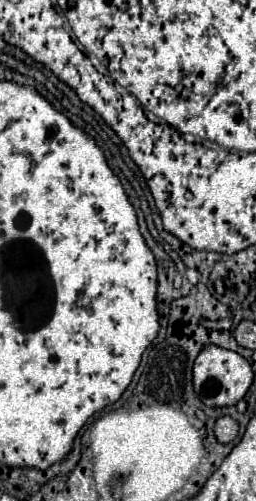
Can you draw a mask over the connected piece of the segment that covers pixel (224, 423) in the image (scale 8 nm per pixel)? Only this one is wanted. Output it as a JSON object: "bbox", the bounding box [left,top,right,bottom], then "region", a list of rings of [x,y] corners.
{"bbox":[214,416,238,444],"region":[[[222,416],[222,418],[216,420],[214,434],[216,434],[218,442],[222,442],[222,444],[232,442],[238,436],[238,422],[234,418],[230,418],[230,416]]]}

